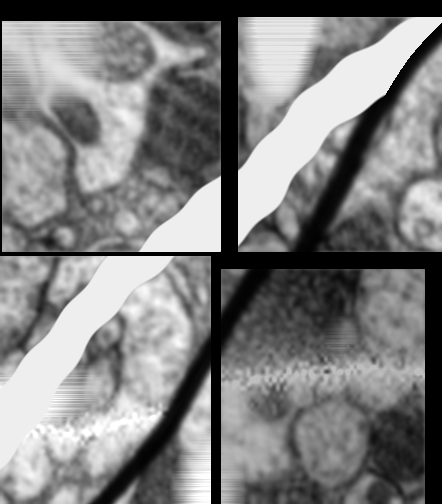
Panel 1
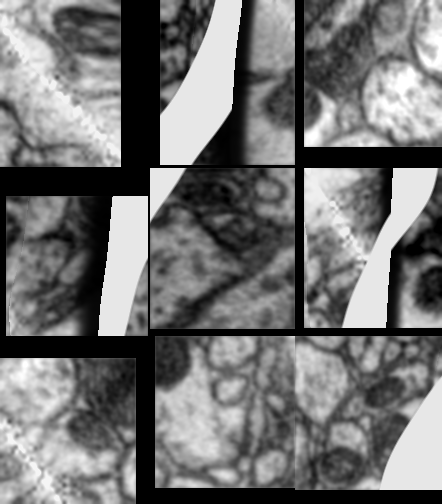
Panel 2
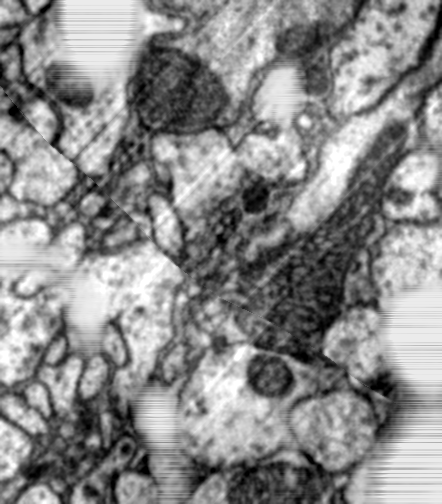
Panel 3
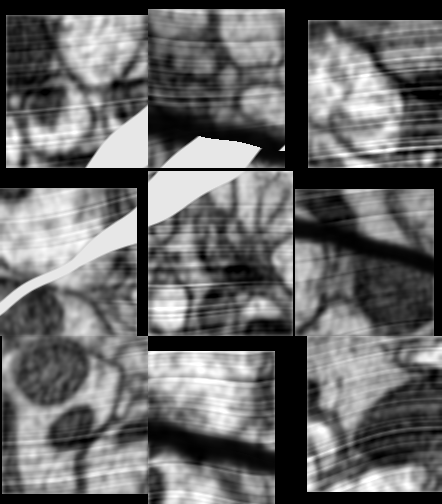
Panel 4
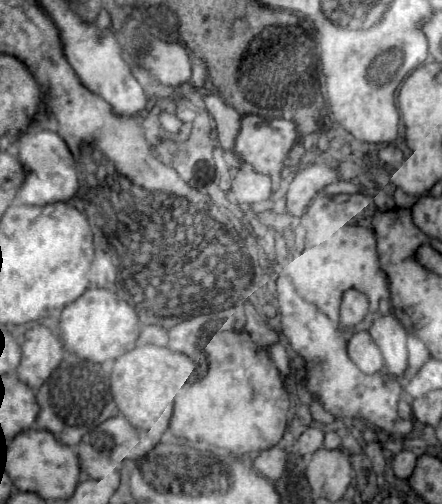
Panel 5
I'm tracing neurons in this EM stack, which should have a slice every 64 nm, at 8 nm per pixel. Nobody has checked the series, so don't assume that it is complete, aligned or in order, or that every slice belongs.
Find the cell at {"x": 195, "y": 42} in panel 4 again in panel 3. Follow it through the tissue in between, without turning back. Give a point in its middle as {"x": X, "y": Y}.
{"x": 93, "y": 203}

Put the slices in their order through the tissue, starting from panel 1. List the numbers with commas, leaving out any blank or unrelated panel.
1, 5, 3, 4, 2

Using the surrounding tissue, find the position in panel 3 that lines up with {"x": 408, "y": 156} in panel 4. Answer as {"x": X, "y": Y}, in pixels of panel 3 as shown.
{"x": 324, "y": 113}

